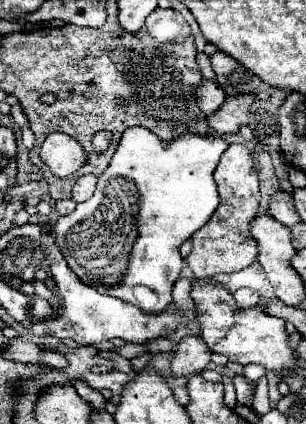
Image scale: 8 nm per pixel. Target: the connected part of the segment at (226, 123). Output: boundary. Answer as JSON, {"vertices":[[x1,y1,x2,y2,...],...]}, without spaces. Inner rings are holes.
{"vertices":[[229,96,215,112,215,116,207,116,209,122,209,132,213,134,237,134,241,126,247,124,249,120,249,106,253,104,255,96]]}

